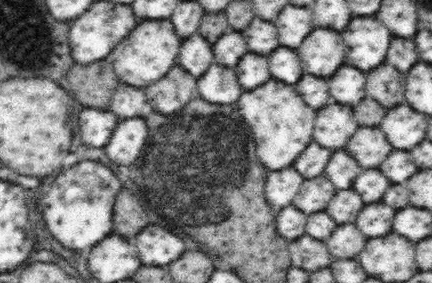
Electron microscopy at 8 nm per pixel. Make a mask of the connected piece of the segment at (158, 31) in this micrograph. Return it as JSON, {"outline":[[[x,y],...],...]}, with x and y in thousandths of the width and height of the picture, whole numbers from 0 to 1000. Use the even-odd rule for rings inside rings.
{"outline":[[[333,74],[324,81],[278,159],[269,159],[264,180],[255,180],[250,216],[264,230],[262,247],[285,297],[306,307],[333,307],[352,286],[375,279],[407,223],[417,166],[417,131],[403,117],[398,81],[384,74]]]}

